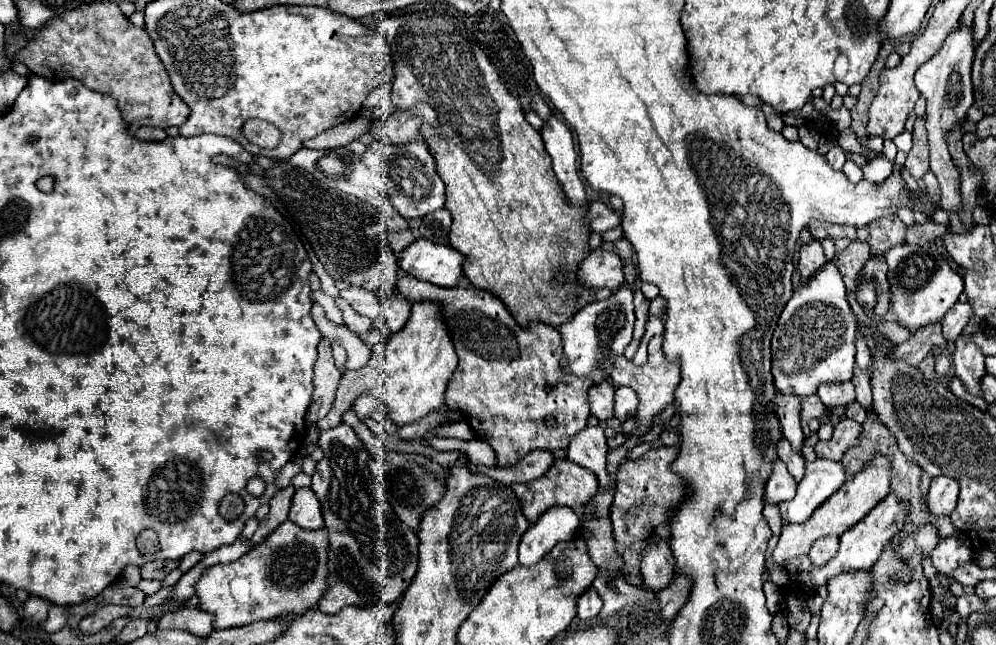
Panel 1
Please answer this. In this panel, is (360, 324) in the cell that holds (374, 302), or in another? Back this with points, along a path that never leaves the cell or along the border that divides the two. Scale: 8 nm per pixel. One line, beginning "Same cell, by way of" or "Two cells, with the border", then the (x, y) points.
Two cells, with the border (339, 298), (349, 303), (349, 306), (352, 306), (360, 315), (373, 320)

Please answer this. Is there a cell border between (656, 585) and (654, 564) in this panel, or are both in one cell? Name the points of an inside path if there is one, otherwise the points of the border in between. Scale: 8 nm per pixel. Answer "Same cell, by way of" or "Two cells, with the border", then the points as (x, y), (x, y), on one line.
Same cell, by way of (650, 575)

